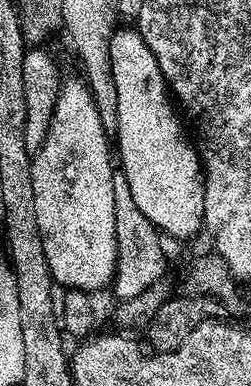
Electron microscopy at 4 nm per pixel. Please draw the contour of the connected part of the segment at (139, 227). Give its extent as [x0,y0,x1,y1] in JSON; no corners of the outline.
[111,168,167,299]

